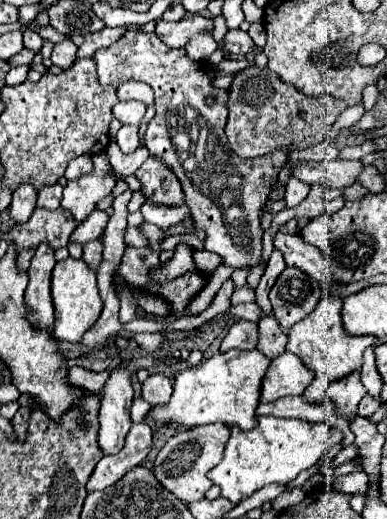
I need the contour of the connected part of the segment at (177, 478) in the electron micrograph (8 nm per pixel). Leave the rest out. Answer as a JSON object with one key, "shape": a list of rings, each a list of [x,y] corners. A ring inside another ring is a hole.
{"shape":[[[211,423],[211,425],[201,425],[189,431],[179,431],[175,433],[165,447],[159,451],[155,463],[153,463],[153,473],[157,481],[171,491],[175,497],[179,497],[183,503],[199,501],[205,497],[205,491],[213,485],[211,479],[207,477],[207,471],[213,469],[223,455],[225,441],[229,439],[229,427],[221,423]]]}

